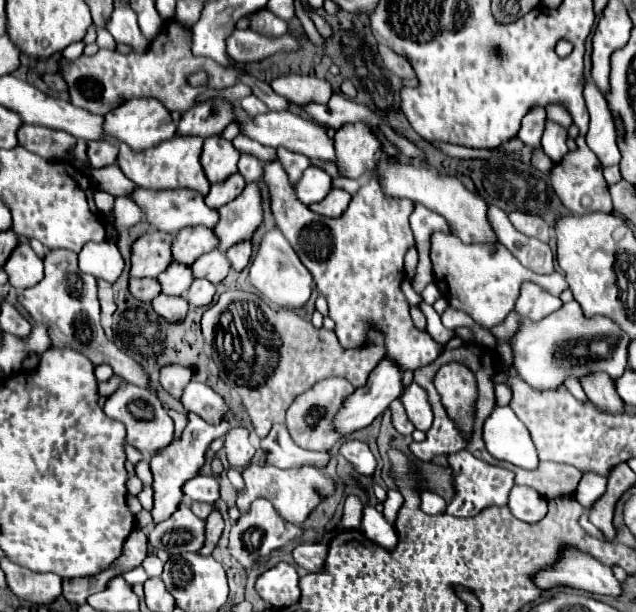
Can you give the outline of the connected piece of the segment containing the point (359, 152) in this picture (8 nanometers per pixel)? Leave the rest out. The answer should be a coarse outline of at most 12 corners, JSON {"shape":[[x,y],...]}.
{"shape":[[365,121],[335,131],[337,167],[371,175],[383,145]]}

